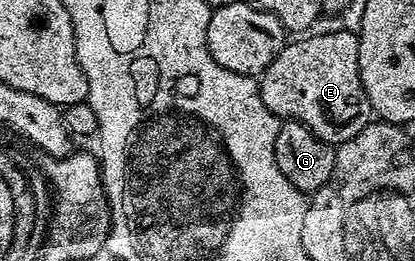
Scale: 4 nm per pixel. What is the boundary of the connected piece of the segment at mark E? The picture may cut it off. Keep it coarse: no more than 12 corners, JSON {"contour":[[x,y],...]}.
{"contour":[[358,34],[291,39],[260,77],[275,116],[337,146],[372,122]]}

